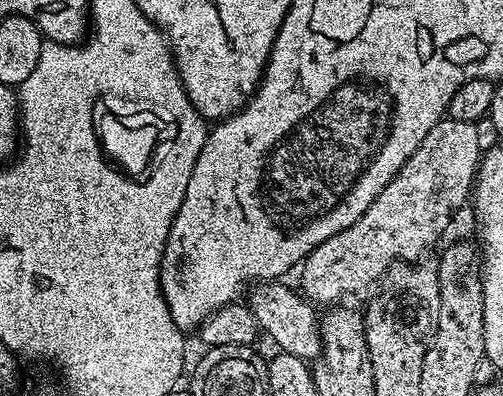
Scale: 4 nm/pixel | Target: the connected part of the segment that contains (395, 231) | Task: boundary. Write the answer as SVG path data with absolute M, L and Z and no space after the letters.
M444 118L433 129L429 129L429 134L421 145L401 165L399 172L377 193L377 201L349 225L349 229L341 229L329 241L321 241L317 249L313 249L303 260L301 272L303 271L303 287L301 291L312 304L327 303L335 305L346 295L359 295L366 287L374 288L387 274L387 270L393 264L400 261L419 261L423 255L443 234L447 231L447 226L451 223L451 218L462 209L468 206L473 195L473 188L477 178L477 172L481 162L481 152L477 145L477 129L474 123L469 121L457 121L456 119Z

